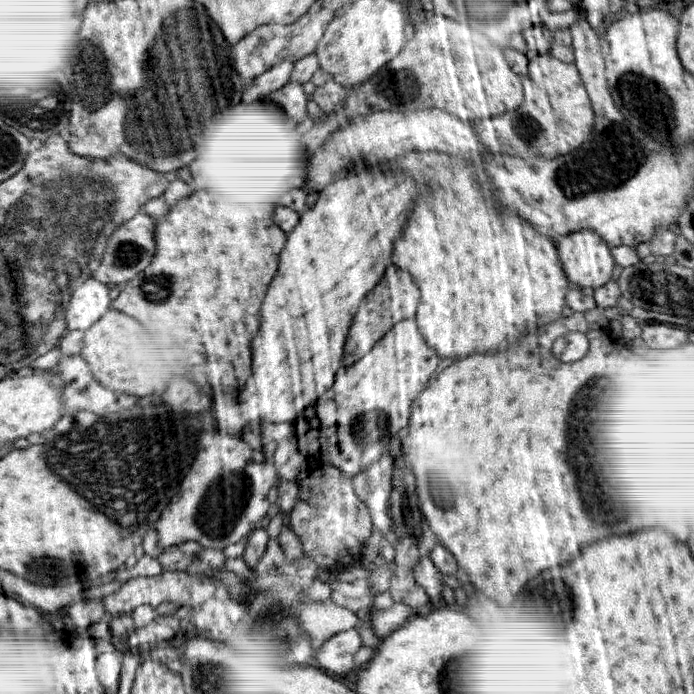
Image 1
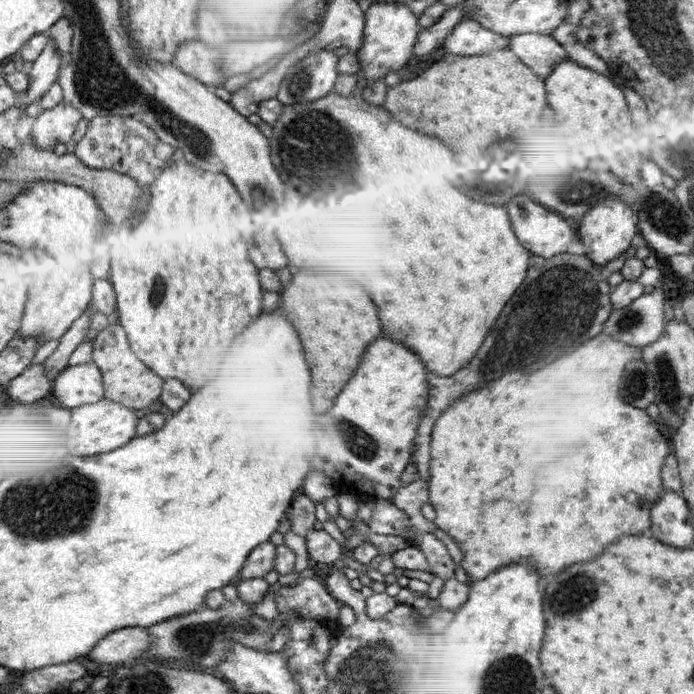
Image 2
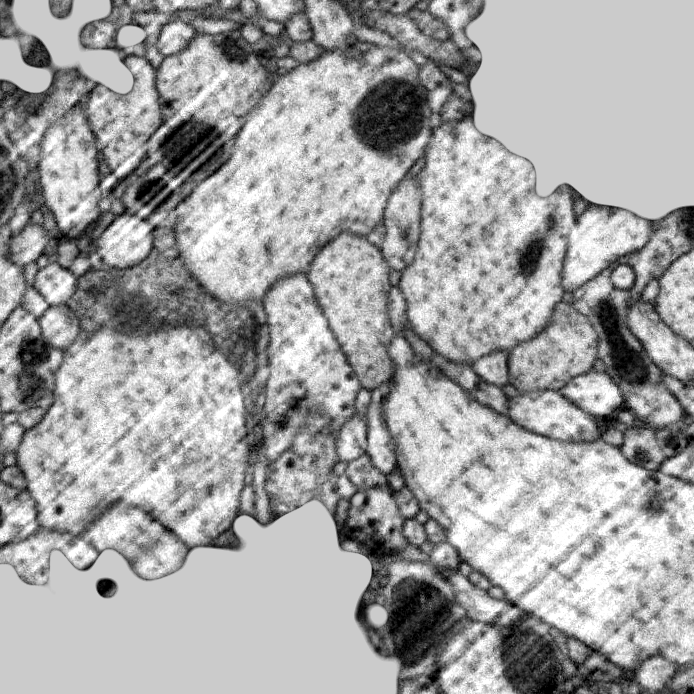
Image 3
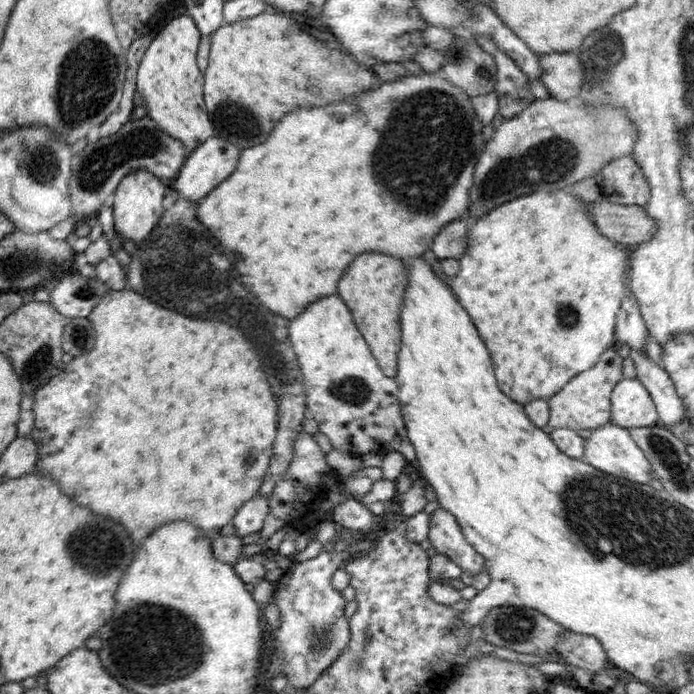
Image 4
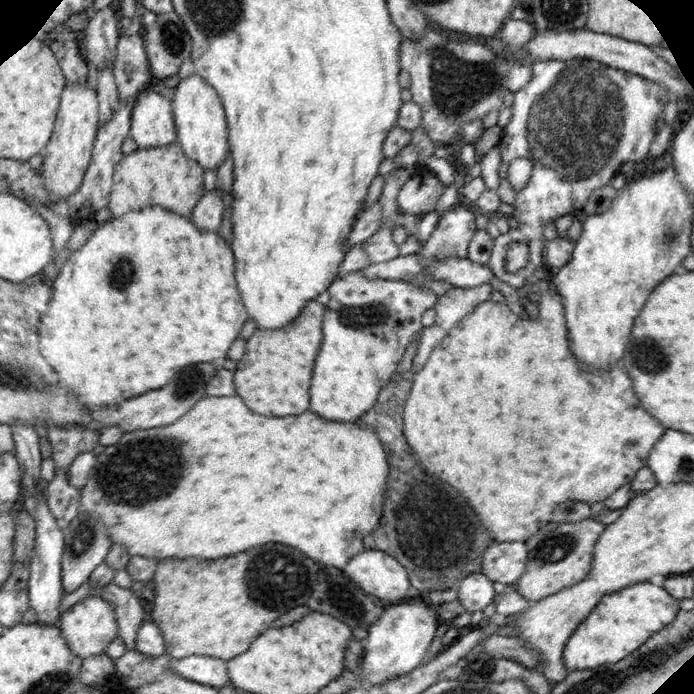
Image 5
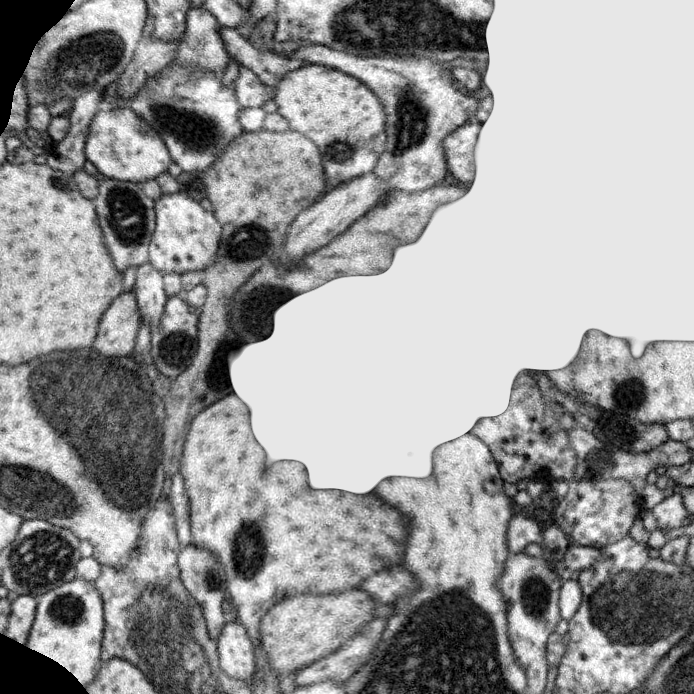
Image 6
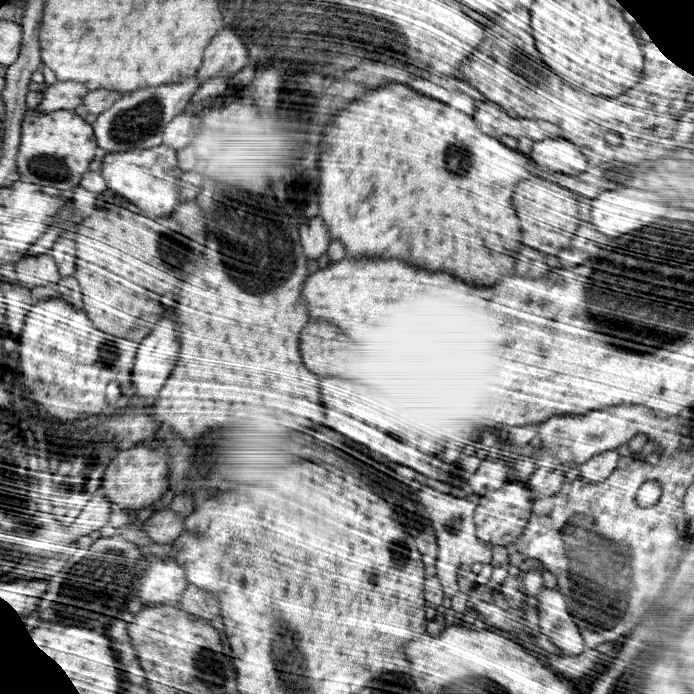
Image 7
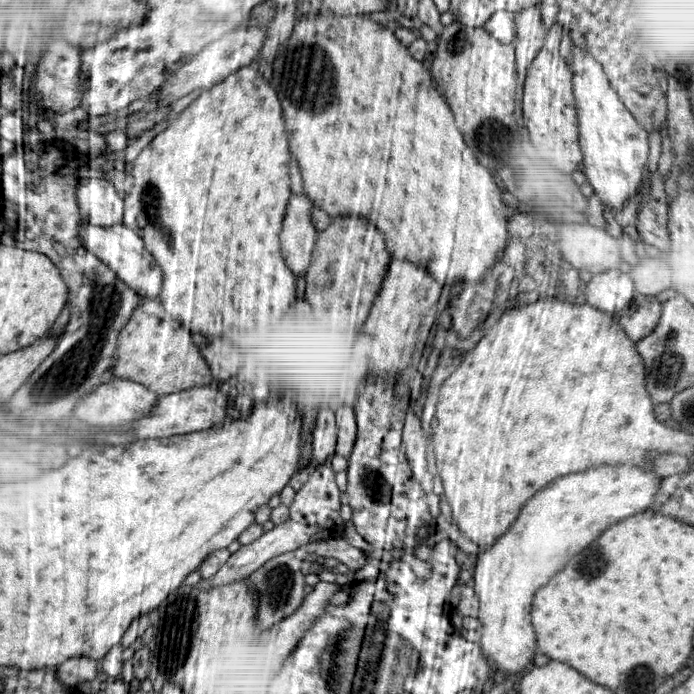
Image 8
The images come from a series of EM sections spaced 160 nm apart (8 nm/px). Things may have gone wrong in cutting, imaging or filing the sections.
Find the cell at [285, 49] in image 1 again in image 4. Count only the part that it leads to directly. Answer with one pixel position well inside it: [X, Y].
[563, 74]

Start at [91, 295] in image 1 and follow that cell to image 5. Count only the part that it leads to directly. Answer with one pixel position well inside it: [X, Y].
[152, 124]

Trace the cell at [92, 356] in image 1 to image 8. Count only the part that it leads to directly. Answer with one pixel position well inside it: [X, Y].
[149, 348]

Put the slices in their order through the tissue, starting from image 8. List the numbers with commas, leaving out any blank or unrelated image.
8, 3, 5, 2, 4, 7, 6, 1

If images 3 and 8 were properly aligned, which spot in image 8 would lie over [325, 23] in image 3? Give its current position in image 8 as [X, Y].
[372, 10]

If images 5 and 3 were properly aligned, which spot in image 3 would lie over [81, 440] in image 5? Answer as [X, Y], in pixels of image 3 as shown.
[453, 114]

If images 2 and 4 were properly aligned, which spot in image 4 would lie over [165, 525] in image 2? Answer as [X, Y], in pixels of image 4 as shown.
[532, 518]

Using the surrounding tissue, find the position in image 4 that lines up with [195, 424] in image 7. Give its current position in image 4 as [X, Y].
[208, 235]

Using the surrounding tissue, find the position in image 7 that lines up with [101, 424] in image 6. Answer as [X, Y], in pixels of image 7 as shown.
[304, 22]

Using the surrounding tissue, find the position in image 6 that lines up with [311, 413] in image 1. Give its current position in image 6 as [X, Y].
[507, 489]

